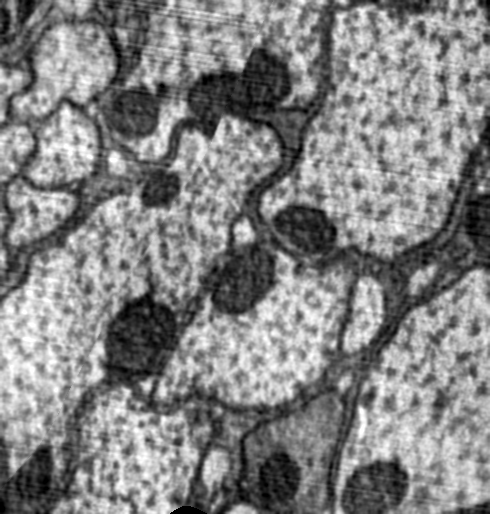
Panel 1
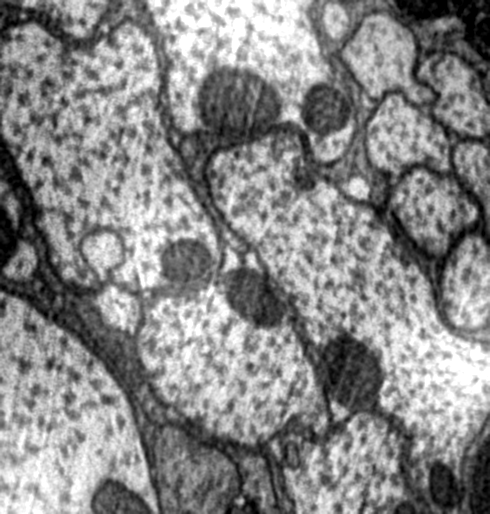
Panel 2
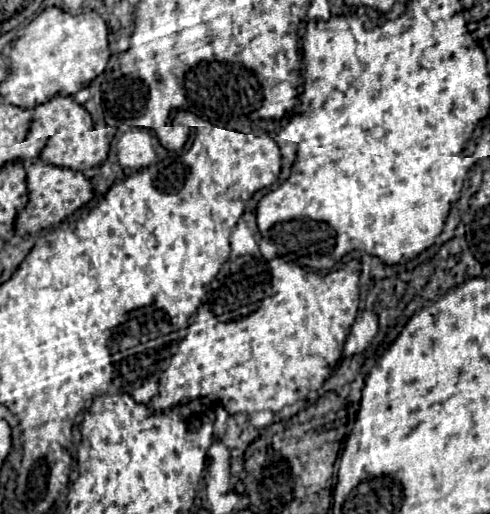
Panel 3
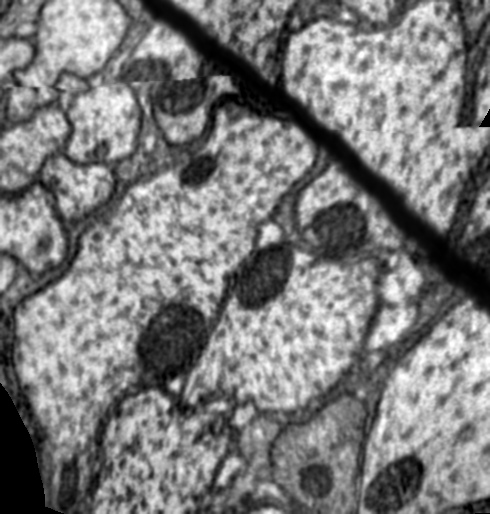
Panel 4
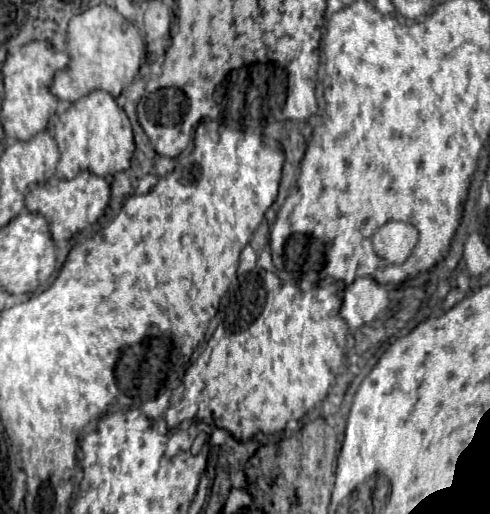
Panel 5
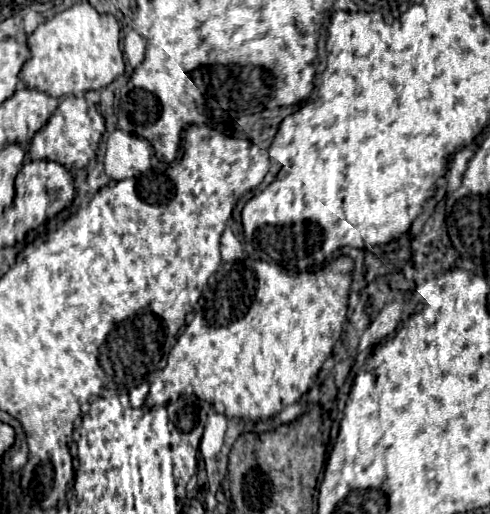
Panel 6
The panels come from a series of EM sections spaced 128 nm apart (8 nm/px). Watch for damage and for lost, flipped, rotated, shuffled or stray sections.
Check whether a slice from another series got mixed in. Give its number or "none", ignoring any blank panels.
none

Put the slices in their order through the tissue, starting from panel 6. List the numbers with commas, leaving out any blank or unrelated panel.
6, 3, 1, 4, 5, 2

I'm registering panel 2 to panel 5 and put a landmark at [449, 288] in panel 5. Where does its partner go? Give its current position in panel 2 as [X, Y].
[52, 292]

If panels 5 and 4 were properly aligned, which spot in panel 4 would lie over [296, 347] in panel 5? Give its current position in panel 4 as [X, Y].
[319, 326]

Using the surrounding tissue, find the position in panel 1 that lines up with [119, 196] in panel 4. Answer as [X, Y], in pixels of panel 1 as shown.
[87, 216]

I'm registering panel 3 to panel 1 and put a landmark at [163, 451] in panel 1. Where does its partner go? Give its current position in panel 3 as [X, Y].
[167, 462]

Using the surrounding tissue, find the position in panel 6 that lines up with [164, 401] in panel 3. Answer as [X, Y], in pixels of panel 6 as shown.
[160, 404]

